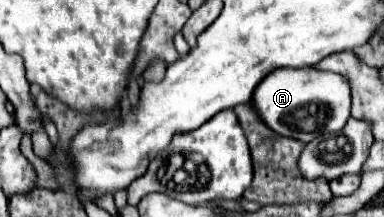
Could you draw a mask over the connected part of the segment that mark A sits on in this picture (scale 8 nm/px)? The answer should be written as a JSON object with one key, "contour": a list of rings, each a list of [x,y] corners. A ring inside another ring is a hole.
{"contour":[[[282,67],[282,71],[274,71],[274,75],[268,75],[256,87],[250,103],[274,133],[308,143],[318,135],[340,131],[346,125],[346,119],[350,117],[350,85],[342,75],[328,71],[314,71],[312,67],[304,67],[302,71]]]}

